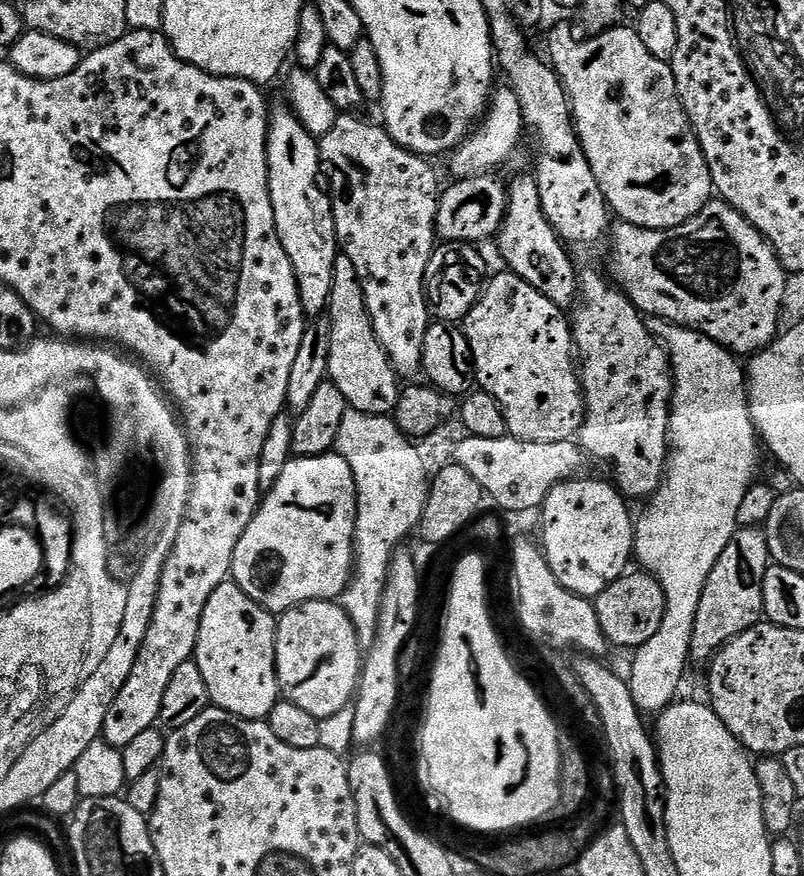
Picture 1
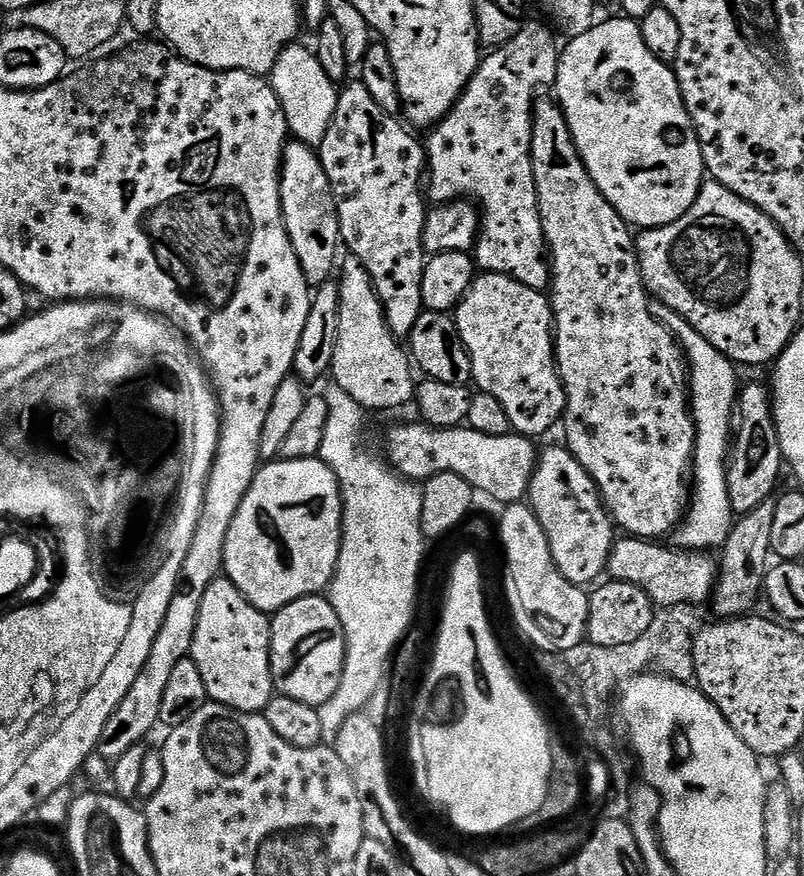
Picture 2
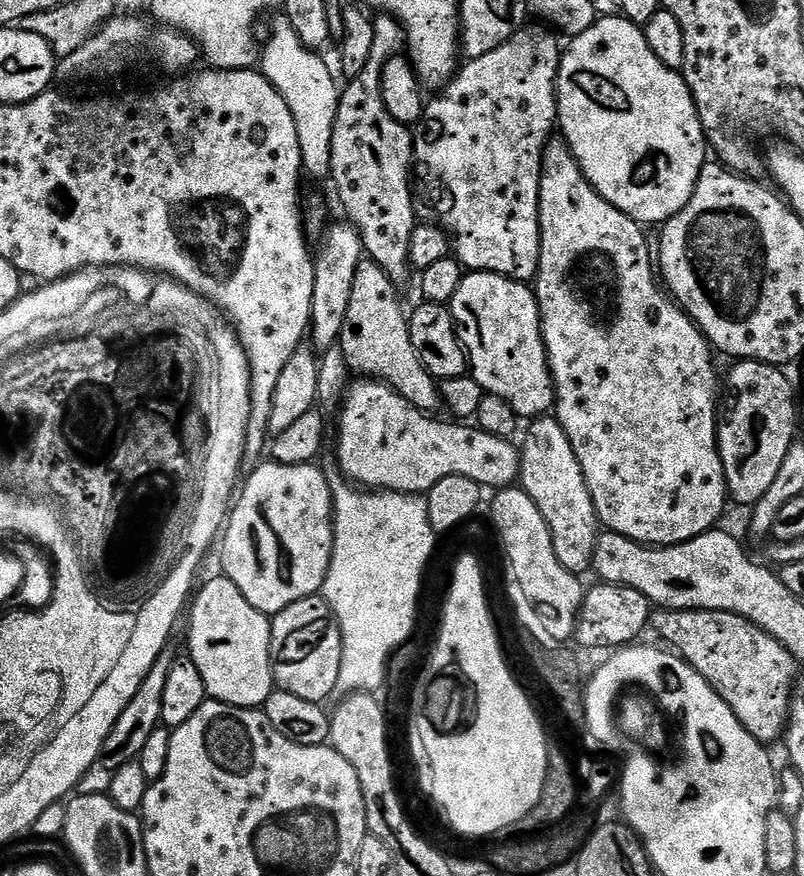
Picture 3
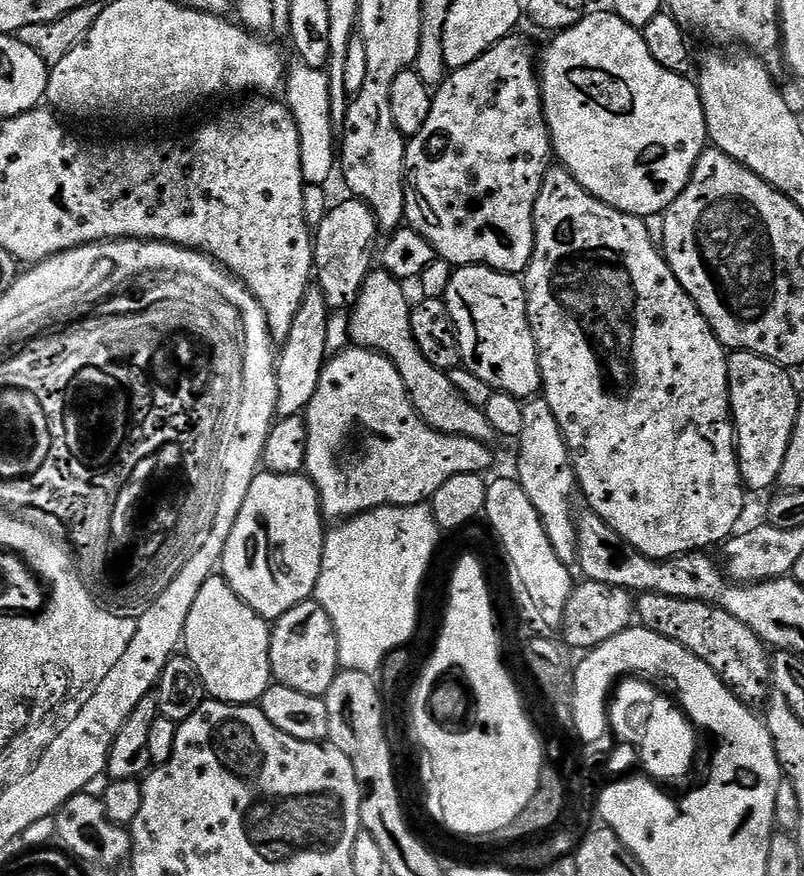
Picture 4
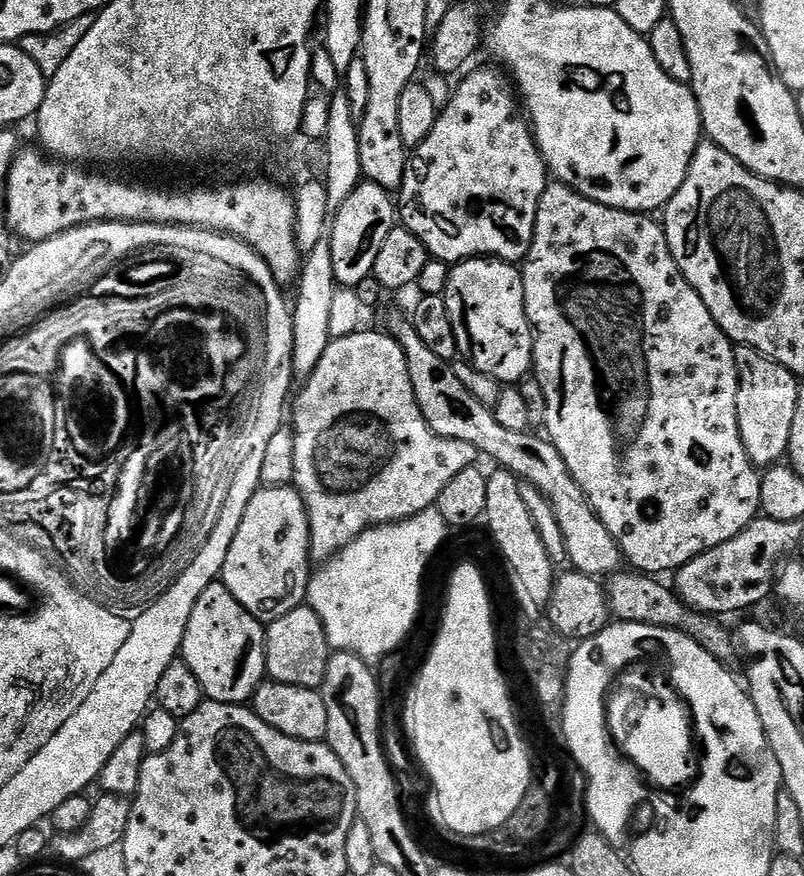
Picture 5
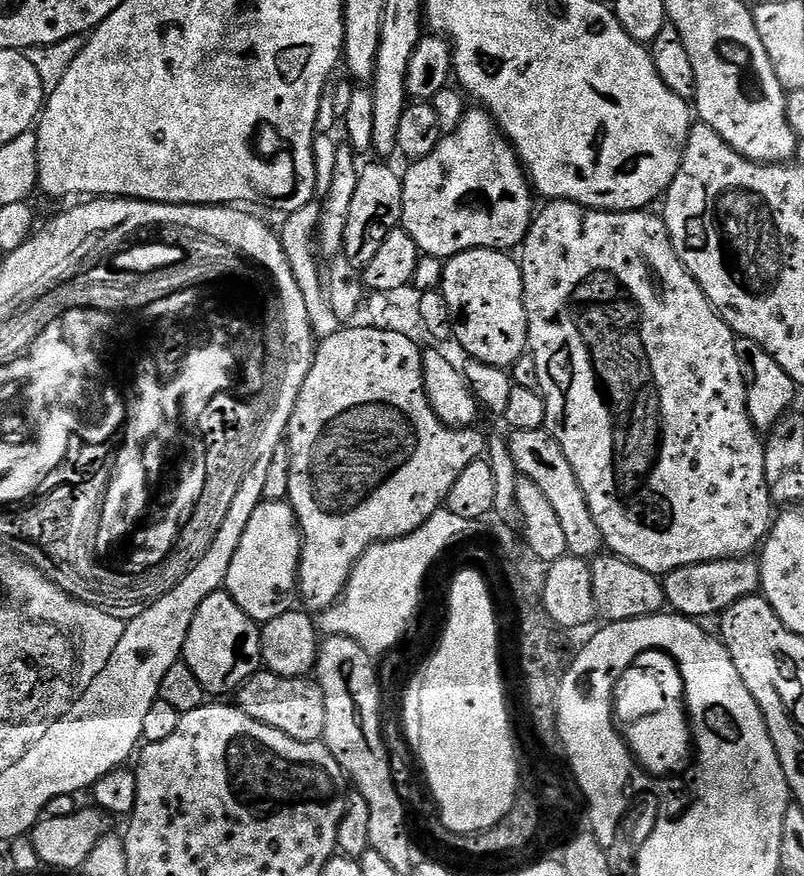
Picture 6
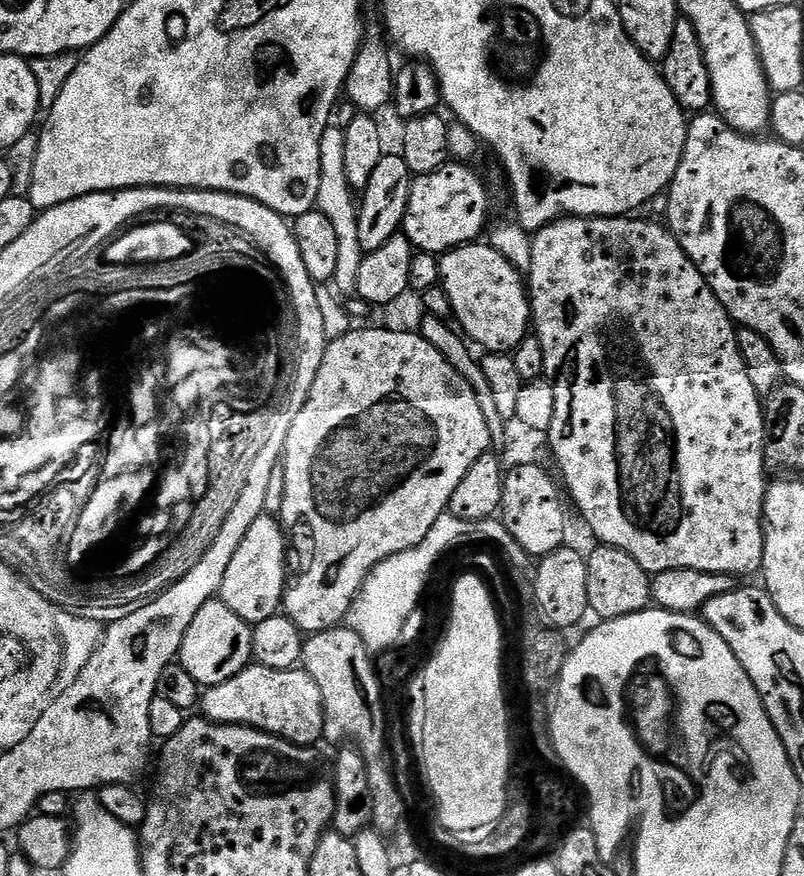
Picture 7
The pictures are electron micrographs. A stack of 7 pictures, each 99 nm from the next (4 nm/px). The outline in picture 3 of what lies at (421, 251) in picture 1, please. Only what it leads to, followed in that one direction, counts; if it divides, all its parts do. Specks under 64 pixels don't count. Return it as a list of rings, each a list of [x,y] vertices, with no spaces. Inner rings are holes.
[[[380,14],[372,21],[374,30],[374,46],[370,49],[370,62],[366,62],[362,74],[351,77],[348,85],[343,85],[339,93],[340,105],[333,126],[332,149],[330,150],[330,181],[340,195],[340,204],[344,207],[347,223],[358,230],[360,241],[367,259],[378,262],[382,270],[397,286],[403,286],[408,280],[410,265],[410,238],[418,225],[416,204],[414,203],[414,184],[410,173],[414,168],[414,136],[405,125],[394,122],[390,118],[390,110],[386,110],[386,102],[382,102],[382,66],[390,58],[401,55],[405,47],[404,29],[390,15]]]

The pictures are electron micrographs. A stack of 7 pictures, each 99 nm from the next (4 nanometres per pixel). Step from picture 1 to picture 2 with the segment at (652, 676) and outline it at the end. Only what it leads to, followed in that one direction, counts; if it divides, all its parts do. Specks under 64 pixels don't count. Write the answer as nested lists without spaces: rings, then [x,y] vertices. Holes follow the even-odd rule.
[[[659,302],[649,303],[648,309],[662,326],[666,326],[676,336],[680,347],[684,349],[684,355],[688,361],[688,387],[690,389],[690,403],[692,406],[692,420],[696,423],[696,454],[694,457],[694,491],[690,497],[688,511],[680,527],[674,533],[675,547],[681,550],[716,550],[723,549],[726,538],[730,534],[734,523],[734,513],[730,506],[730,494],[728,493],[728,461],[730,449],[734,443],[734,417],[738,412],[738,383],[736,384],[737,365],[732,363],[718,346],[710,346],[690,322],[682,318],[670,306]]]

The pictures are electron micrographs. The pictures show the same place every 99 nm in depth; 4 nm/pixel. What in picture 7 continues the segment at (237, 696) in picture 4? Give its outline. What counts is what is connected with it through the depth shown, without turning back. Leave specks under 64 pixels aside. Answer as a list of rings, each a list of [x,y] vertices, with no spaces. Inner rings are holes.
[[[213,598],[194,614],[194,622],[190,622],[190,630],[186,630],[186,638],[182,638],[182,646],[178,653],[178,663],[184,667],[204,688],[213,688],[222,682],[230,682],[234,674],[253,663],[252,659],[253,625],[247,624],[224,601]]]

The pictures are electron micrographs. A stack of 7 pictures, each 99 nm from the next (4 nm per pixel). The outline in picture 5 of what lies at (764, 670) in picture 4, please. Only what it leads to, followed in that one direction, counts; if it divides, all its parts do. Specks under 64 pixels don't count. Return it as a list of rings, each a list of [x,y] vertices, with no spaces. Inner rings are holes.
[[[621,570],[612,573],[606,580],[608,593],[608,610],[617,621],[625,624],[645,624],[659,628],[673,628],[684,632],[694,642],[698,642],[716,660],[731,662],[738,656],[738,644],[723,628],[721,621],[715,616],[707,616],[704,612],[696,612],[680,601],[680,596],[671,587],[663,584],[663,579],[639,570]]]

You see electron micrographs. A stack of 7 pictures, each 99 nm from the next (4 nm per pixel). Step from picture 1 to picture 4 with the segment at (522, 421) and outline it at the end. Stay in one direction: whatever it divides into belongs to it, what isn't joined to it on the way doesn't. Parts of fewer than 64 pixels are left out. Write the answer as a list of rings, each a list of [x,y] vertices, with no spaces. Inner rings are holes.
[[[465,264],[453,271],[450,286],[446,286],[446,294],[442,299],[450,310],[452,325],[456,328],[463,367],[478,374],[478,378],[482,378],[482,382],[486,382],[486,386],[490,386],[493,392],[505,392],[517,396],[521,402],[533,399],[542,388],[540,355],[536,352],[536,339],[528,321],[526,294],[521,277],[485,268],[482,264]]]

